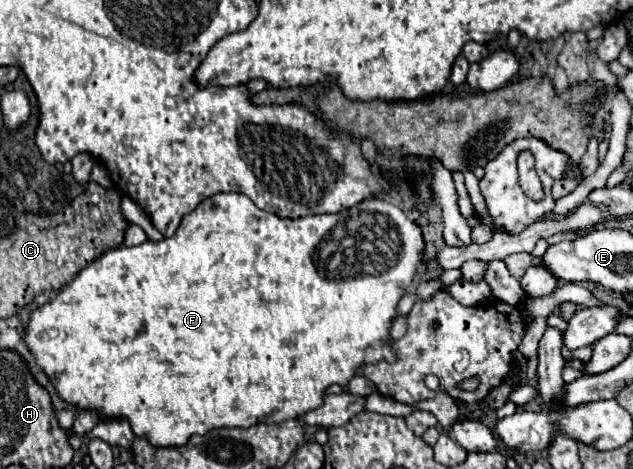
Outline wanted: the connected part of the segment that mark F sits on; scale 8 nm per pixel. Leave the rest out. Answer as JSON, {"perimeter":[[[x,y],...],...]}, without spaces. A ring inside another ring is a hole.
{"perimeter":[[[219,192],[215,196],[209,196],[205,198],[193,212],[189,212],[183,220],[181,220],[181,226],[177,228],[177,232],[171,236],[171,238],[163,238],[161,242],[143,242],[139,246],[119,246],[119,248],[113,248],[109,252],[105,252],[103,256],[99,256],[95,262],[91,262],[87,268],[83,268],[65,288],[61,288],[61,292],[45,306],[41,306],[39,310],[35,310],[31,314],[31,320],[29,320],[29,326],[27,326],[27,334],[25,334],[25,344],[29,346],[29,350],[33,352],[39,368],[53,380],[59,396],[73,408],[93,408],[101,414],[101,418],[117,418],[117,416],[125,416],[129,422],[131,422],[131,428],[137,436],[145,436],[153,446],[183,446],[193,434],[205,434],[213,428],[223,428],[223,426],[239,426],[239,428],[249,428],[257,422],[267,422],[267,424],[281,424],[285,420],[291,420],[291,418],[301,418],[305,412],[309,410],[315,410],[323,404],[323,394],[325,390],[331,386],[331,384],[341,384],[343,388],[347,386],[347,382],[363,368],[363,366],[369,366],[369,364],[377,364],[381,360],[385,362],[393,362],[397,360],[397,354],[393,352],[393,340],[391,340],[391,326],[393,326],[393,318],[397,314],[397,304],[399,300],[403,298],[403,294],[407,292],[407,288],[411,286],[413,282],[413,276],[417,272],[417,266],[421,264],[423,260],[423,250],[425,250],[425,240],[423,240],[423,232],[421,228],[409,220],[405,216],[403,210],[399,210],[397,206],[385,202],[385,200],[365,200],[353,208],[347,208],[339,214],[317,214],[317,216],[305,216],[305,218],[281,218],[277,214],[271,214],[271,212],[265,212],[261,208],[257,208],[251,198],[247,198],[245,194],[239,194],[239,192]],[[341,220],[341,246],[339,246],[339,238],[335,238],[333,230],[337,228]],[[323,236],[325,236],[325,256],[317,256],[317,250],[319,250],[319,244],[323,242]]]}

